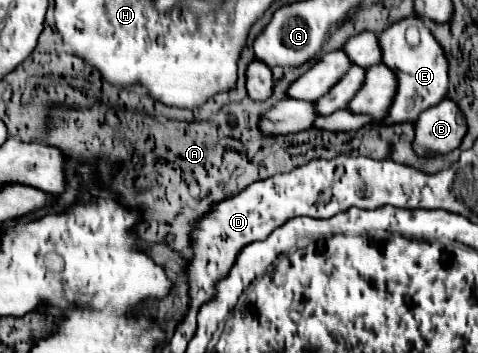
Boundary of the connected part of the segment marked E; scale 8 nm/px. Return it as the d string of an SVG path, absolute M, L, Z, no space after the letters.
M406 17L396 21L378 35L382 47L382 63L394 69L398 77L398 93L384 123L416 121L422 111L438 105L448 93L448 59L442 45L420 17Z

